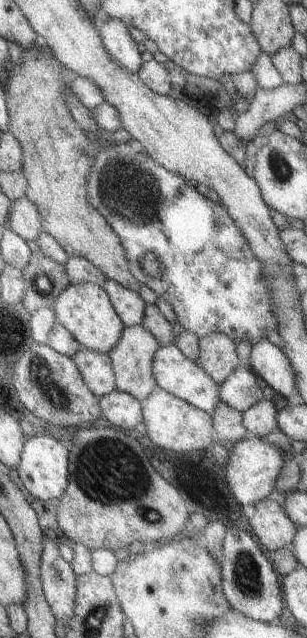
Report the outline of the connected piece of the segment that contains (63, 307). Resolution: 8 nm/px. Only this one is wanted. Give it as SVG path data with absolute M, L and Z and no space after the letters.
M91 283L67 284L65 290L57 296L52 309L56 322L62 324L85 349L109 352L117 344L125 328L103 287Z

